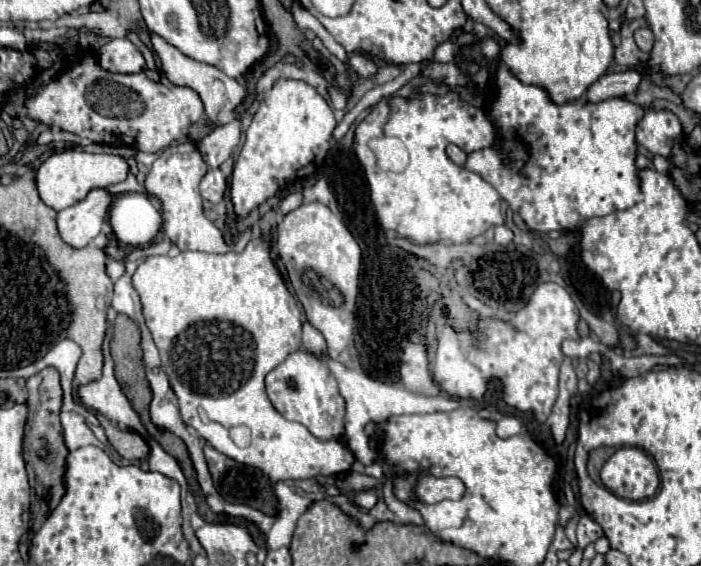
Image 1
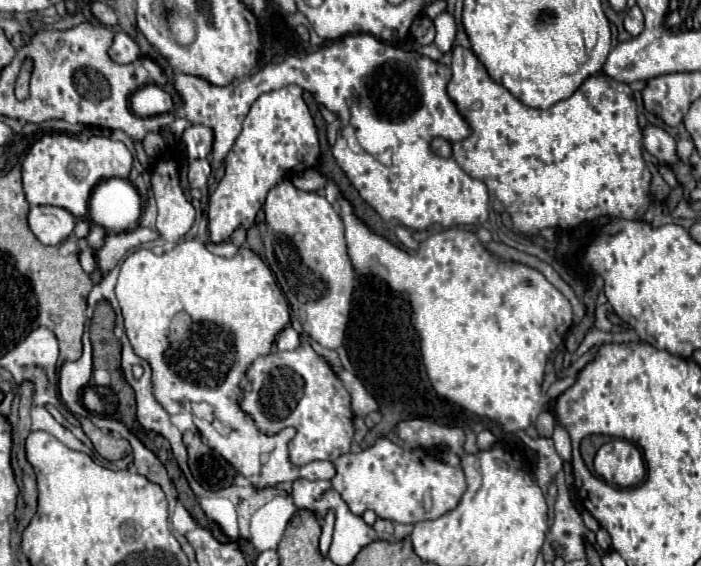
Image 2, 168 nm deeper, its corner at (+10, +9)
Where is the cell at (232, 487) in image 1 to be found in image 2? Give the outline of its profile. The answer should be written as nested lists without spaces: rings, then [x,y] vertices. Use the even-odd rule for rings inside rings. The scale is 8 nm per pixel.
[[[184,432],[184,444],[188,448],[188,466],[196,482],[206,490],[220,490],[232,484],[234,468],[218,456],[196,432]]]

